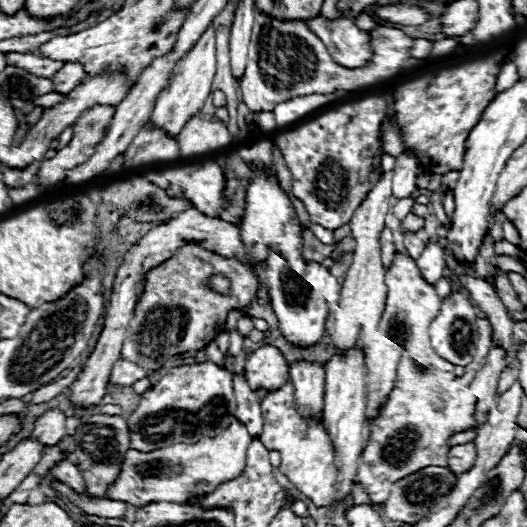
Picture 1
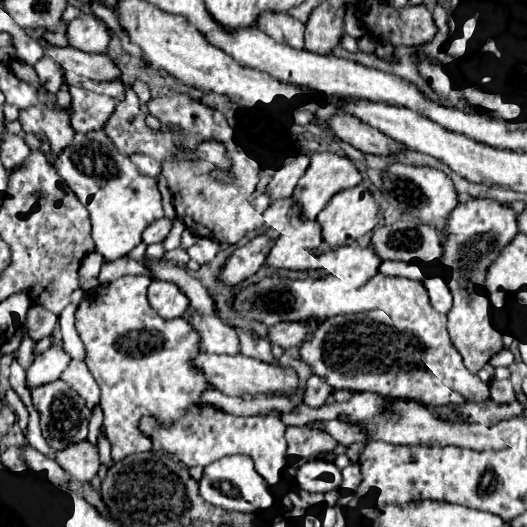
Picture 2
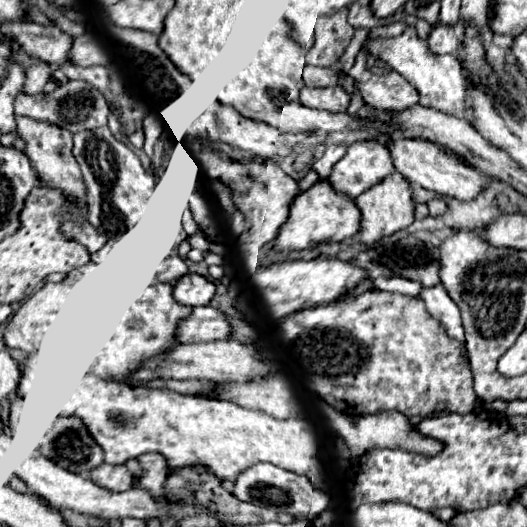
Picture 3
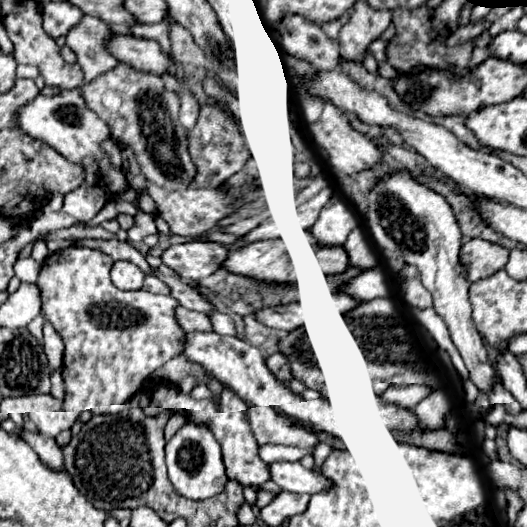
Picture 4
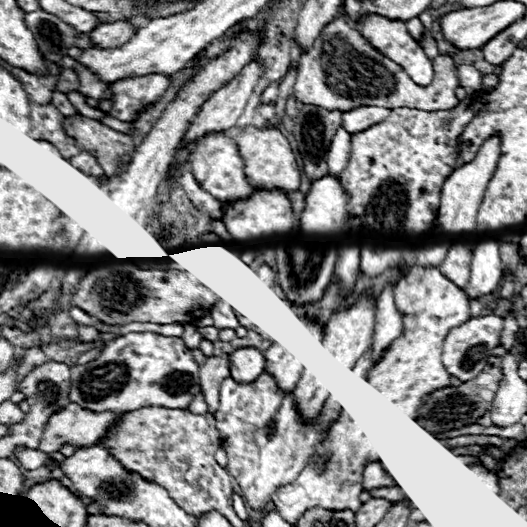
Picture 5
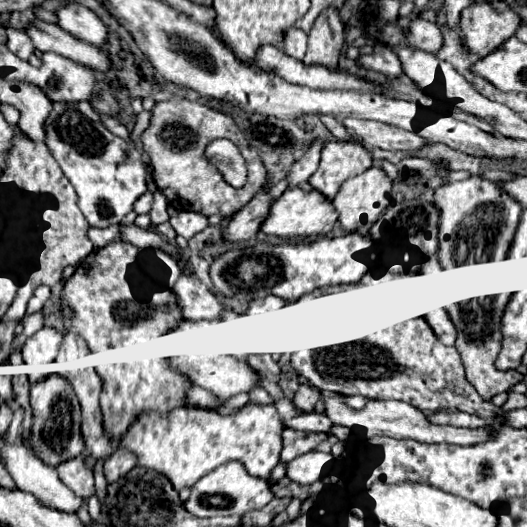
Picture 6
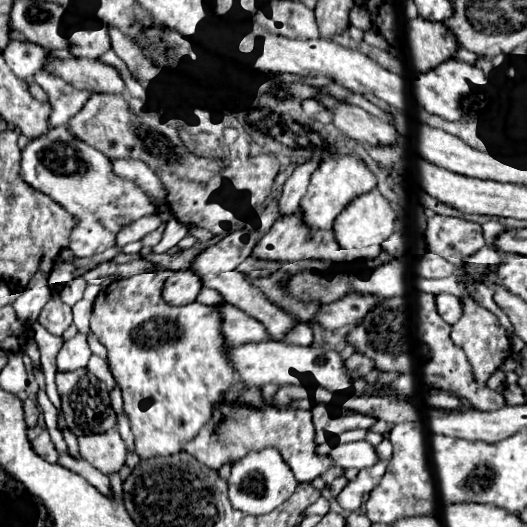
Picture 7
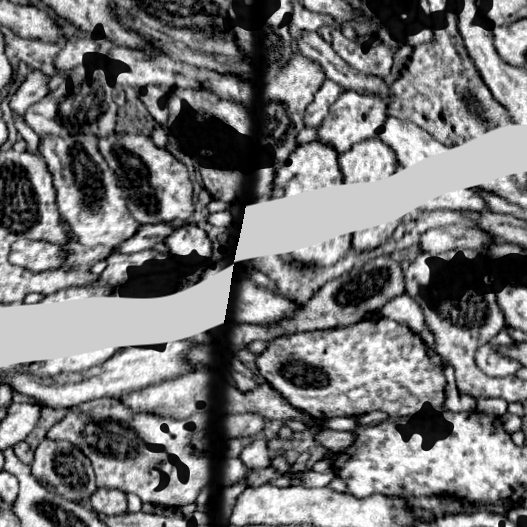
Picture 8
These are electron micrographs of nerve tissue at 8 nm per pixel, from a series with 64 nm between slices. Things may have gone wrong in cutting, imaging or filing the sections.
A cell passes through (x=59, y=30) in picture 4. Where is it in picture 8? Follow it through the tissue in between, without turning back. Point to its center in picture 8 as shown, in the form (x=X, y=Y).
(x=36, y=89)

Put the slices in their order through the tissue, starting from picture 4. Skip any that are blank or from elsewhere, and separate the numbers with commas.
4, 7, 2, 6, 5, 3, 1, 8

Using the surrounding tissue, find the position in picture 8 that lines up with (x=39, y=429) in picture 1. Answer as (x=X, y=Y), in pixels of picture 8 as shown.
(x=85, y=37)

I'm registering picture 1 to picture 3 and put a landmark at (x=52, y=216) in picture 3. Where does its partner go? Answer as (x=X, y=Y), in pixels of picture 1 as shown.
(x=211, y=485)

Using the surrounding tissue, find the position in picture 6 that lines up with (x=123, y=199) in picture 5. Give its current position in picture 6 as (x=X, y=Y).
(x=286, y=91)

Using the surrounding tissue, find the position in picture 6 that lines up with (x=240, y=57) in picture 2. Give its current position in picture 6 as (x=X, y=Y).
(x=252, y=69)

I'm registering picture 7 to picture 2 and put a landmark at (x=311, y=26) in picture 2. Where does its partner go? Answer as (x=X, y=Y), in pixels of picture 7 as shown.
(x=323, y=18)

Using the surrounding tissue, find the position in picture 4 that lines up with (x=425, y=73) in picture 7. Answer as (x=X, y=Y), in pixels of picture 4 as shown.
(x=497, y=110)

